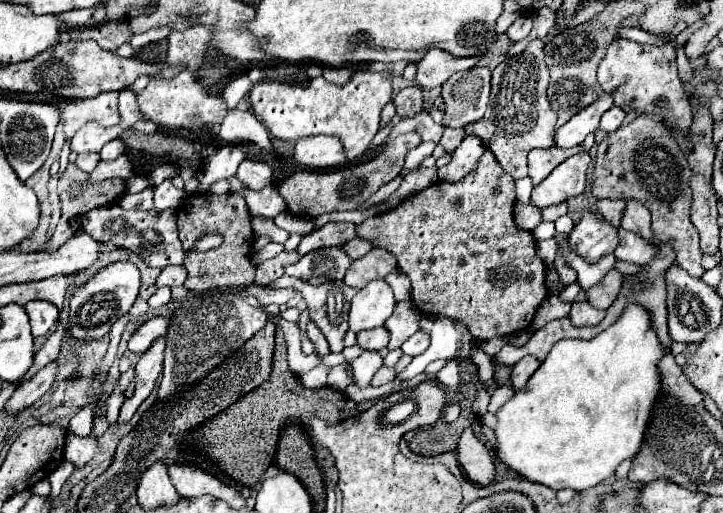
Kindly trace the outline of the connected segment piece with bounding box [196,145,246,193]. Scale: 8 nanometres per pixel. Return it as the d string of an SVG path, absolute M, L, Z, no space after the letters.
M222 147L218 149L212 157L206 159L206 169L202 169L202 175L198 175L198 193L204 193L208 191L216 181L222 181L226 177L232 177L236 175L236 169L238 165L246 159L246 155L238 149L238 147Z

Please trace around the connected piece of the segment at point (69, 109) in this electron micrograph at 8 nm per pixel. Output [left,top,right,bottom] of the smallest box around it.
[60,93,120,137]

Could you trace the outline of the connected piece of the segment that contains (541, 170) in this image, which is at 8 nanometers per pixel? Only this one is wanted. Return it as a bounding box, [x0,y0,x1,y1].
[528,147,582,185]

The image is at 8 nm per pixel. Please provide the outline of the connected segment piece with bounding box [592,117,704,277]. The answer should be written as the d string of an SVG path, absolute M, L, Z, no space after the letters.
M638 117L626 127L608 133L608 137L598 143L592 195L596 199L634 199L644 203L652 213L656 241L672 241L672 247L676 249L676 263L692 277L702 277L704 269L700 265L702 251L698 243L698 231L690 221L690 173L688 161L676 145L676 139L670 137L666 125L650 117Z

